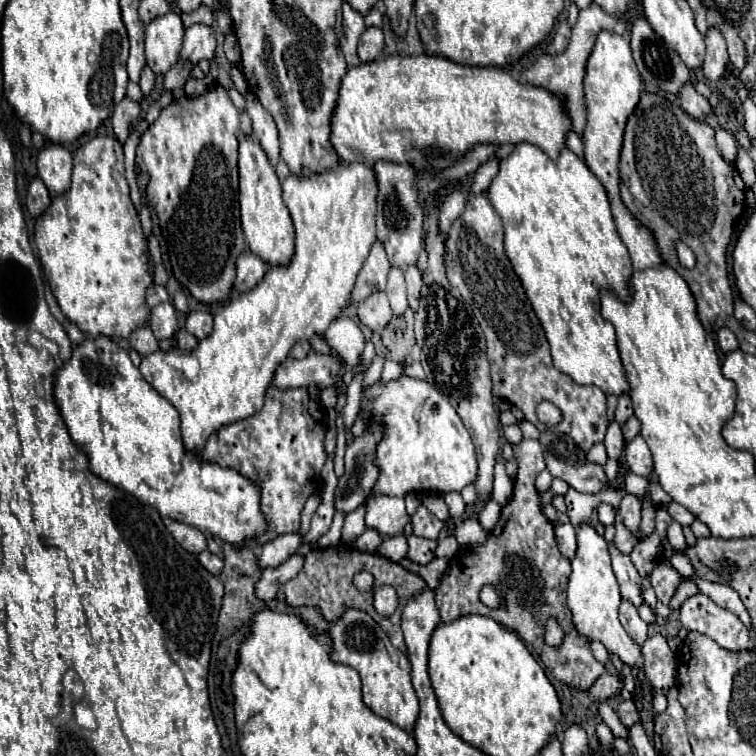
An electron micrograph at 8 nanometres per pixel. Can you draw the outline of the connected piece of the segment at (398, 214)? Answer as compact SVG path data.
M377 161L373 165L379 185L377 195L377 239L385 245L391 265L401 265L401 269L415 265L423 249L423 209L417 203L417 191L413 187L413 167L393 161Z

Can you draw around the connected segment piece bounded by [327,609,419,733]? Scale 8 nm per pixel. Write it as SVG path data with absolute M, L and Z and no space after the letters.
M349 609L327 635L333 639L331 659L337 663L351 665L361 675L363 701L379 717L391 721L393 725L413 733L419 717L419 701L411 683L411 661L407 655L397 651L387 633L363 611Z

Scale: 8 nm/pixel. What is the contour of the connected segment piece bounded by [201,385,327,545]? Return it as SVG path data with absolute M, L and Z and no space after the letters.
M309 385L295 391L281 391L269 387L263 409L243 421L221 427L211 433L201 457L215 461L221 467L233 467L261 487L261 511L267 517L267 533L249 541L249 545L263 545L281 533L299 529L299 513L311 493L323 487L321 467L327 459L325 453L325 411L319 403L321 389Z

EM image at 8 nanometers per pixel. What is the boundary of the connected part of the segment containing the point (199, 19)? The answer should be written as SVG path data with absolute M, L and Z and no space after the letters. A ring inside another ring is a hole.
M201 5L197 11L193 11L189 15L181 15L181 17L183 17L183 27L191 27L191 25L197 25L197 23L211 25L213 23L213 9L207 7L207 5Z

